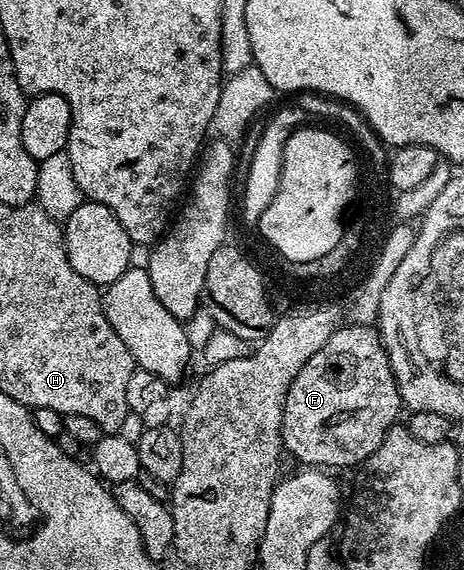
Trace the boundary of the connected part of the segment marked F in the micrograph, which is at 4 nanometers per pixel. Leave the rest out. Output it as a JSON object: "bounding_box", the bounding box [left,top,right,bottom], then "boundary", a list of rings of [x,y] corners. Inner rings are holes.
{"bounding_box":[283,324,399,470],"boundary":[[[370,324],[340,326],[329,342],[301,366],[297,378],[293,378],[289,386],[283,411],[283,448],[291,451],[303,466],[320,470],[354,469],[368,460],[373,450],[381,446],[387,431],[396,427],[399,408],[399,387],[378,331]]]}

